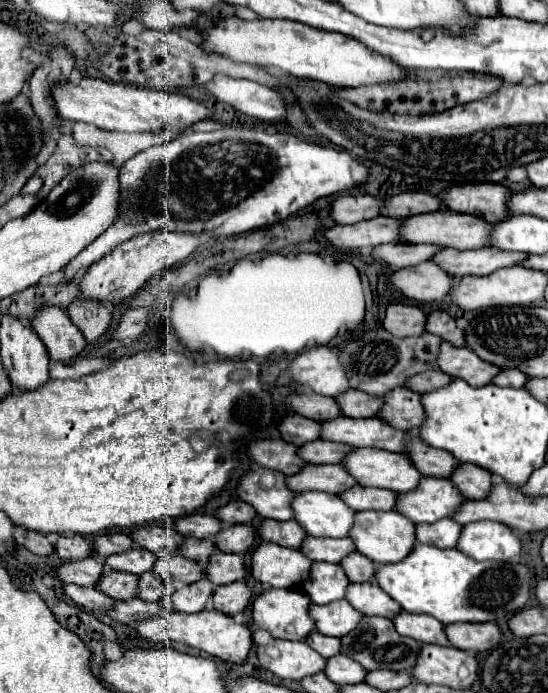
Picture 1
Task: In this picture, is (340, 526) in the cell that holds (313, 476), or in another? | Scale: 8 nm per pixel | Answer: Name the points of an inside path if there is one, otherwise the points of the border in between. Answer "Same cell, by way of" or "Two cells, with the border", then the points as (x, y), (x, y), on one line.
Two cells, with the border (296, 494), (309, 491), (320, 491), (332, 494), (340, 494)

